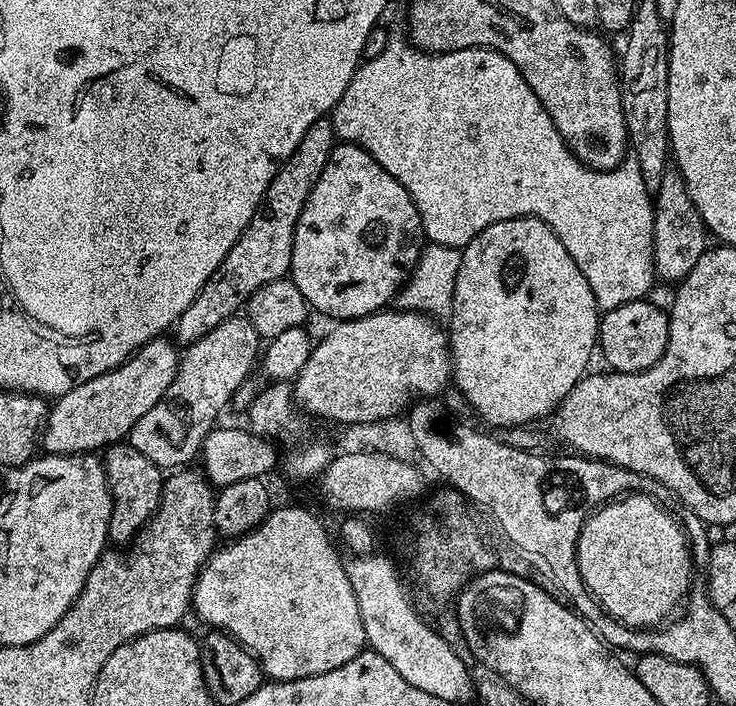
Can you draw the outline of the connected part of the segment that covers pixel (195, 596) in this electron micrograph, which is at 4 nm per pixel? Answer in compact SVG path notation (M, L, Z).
M273 507L266 519L258 528L252 528L244 536L237 536L223 548L217 547L204 564L204 569L196 577L196 588L192 592L191 607L206 623L212 624L213 629L233 636L243 648L247 648L260 662L263 675L269 681L297 680L314 674L326 674L335 668L341 668L346 662L350 662L365 647L364 627L362 626L362 614L358 610L358 598L350 586L350 578L344 569L342 556L336 553L324 524L312 512L304 508L279 508Z

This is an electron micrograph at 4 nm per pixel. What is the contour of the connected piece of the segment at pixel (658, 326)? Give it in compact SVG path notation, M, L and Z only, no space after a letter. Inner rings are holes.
M647 299L635 300L603 313L600 318L598 348L604 351L604 360L609 369L618 372L641 372L654 366L662 358L668 341L669 313Z

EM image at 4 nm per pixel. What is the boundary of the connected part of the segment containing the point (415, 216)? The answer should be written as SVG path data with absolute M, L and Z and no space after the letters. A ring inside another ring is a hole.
M340 142L333 147L318 182L314 182L314 186L302 206L302 214L298 218L298 226L294 234L290 279L294 282L294 286L298 286L298 290L302 290L302 298L308 303L309 309L316 311L317 308L322 315L333 316L333 321L336 322L357 320L360 316L369 316L371 312L387 309L397 299L397 293L412 275L412 269L419 261L424 239L424 227L420 221L420 215L410 194L402 186L402 182L398 182L393 176L386 174L386 170L382 170L382 166L378 166L378 162L374 162L374 158L365 148L360 148L357 144Z

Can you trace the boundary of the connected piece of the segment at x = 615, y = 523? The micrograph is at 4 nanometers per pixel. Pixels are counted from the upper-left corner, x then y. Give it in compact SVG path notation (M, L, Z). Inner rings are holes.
M648 495L625 496L601 505L584 521L576 543L576 564L584 585L605 613L628 627L659 627L685 596L692 580L688 576L687 552L676 525L656 508Z

